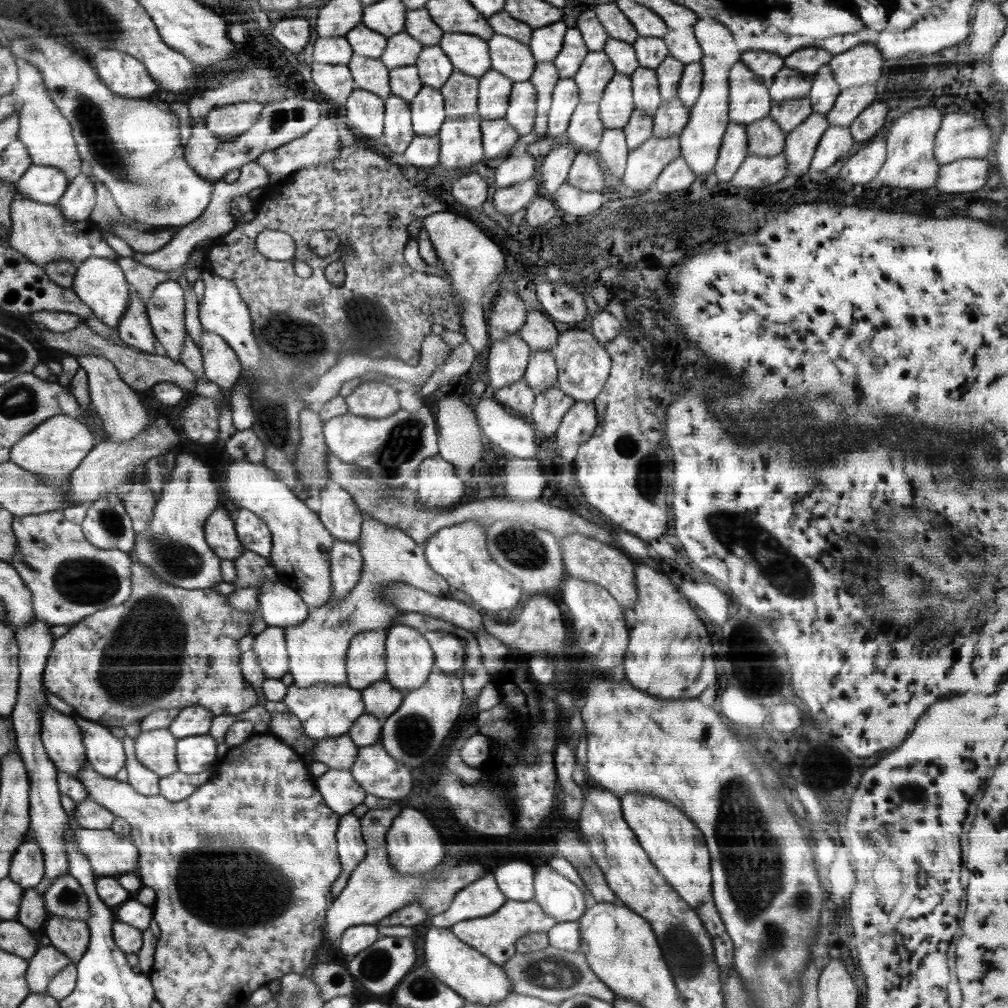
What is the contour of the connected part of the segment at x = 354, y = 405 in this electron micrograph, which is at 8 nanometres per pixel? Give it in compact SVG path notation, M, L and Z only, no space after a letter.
M378 381L364 382L345 396L348 413L364 418L390 418L401 409L394 388Z

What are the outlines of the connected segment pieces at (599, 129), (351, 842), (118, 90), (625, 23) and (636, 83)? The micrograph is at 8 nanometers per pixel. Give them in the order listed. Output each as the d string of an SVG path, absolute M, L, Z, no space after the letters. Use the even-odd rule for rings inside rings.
M578 103L566 134L578 151L594 153L600 144L605 126L599 114L599 103Z
M352 812L339 816L336 840L342 870L331 888L332 896L335 899L348 884L352 871L368 854L368 848L365 846L361 834L360 818L354 816Z
M101 50L93 54L93 59L102 82L119 97L142 99L158 88L152 75L148 76L145 64L132 55L119 50Z
M615 2L597 5L594 11L610 37L627 43L633 43L639 37L630 19Z
M639 66L630 78L635 108L652 117L662 101L655 69Z

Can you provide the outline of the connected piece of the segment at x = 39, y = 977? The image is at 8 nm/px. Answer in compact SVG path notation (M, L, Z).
M40 946L34 957L28 961L29 971L26 974L26 980L29 990L34 993L46 991L52 978L70 964L68 956L56 947Z

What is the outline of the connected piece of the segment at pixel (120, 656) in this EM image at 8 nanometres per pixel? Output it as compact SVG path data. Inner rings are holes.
M135 558L134 564L132 565L131 578L134 589L128 601L111 608L110 611L94 613L91 617L71 627L66 634L55 639L43 672L43 686L48 689L48 692L52 692L52 694L57 695L60 700L64 700L66 704L72 706L74 708L74 715L77 718L84 718L98 723L100 726L106 727L107 729L112 726L121 726L124 728L127 724L135 720L140 721L141 718L160 709L183 709L198 705L212 710L213 716L217 717L221 714L240 714L241 712L246 712L246 710L252 708L252 706L259 704L259 695L257 695L252 686L246 682L242 674L242 668L240 668L242 638L246 638L247 635L250 635L250 630L252 630L250 629L250 625L252 625L251 620L254 617L257 618L259 615L258 609L251 610L250 612L236 610L233 606L229 605L229 598L227 598L227 595L217 593L213 588L188 590L185 587L172 586L168 582L159 580L155 573L151 572L149 566L144 566L136 562ZM151 662L154 662L154 666L158 666L158 670L170 670L170 674L150 674Z

